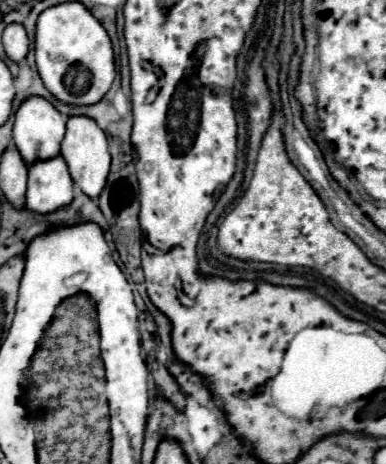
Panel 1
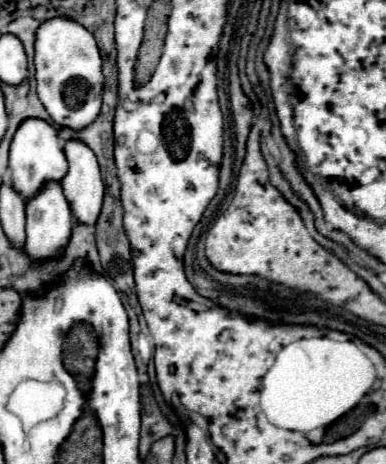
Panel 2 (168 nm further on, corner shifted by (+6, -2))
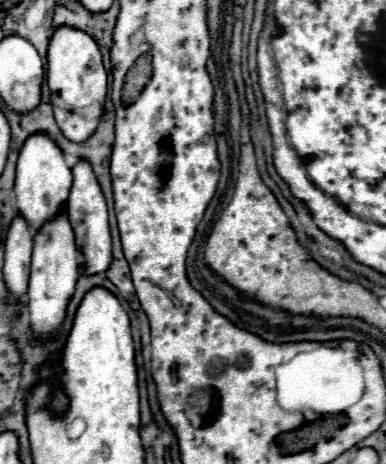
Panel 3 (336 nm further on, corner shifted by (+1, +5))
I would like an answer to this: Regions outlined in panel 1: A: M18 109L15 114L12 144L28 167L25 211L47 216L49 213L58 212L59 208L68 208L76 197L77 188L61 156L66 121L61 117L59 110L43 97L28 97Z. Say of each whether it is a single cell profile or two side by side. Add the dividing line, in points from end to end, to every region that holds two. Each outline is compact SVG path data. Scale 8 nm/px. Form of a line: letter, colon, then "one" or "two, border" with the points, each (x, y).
A: two, border (60, 156), (47, 160), (37, 160), (28, 168)

